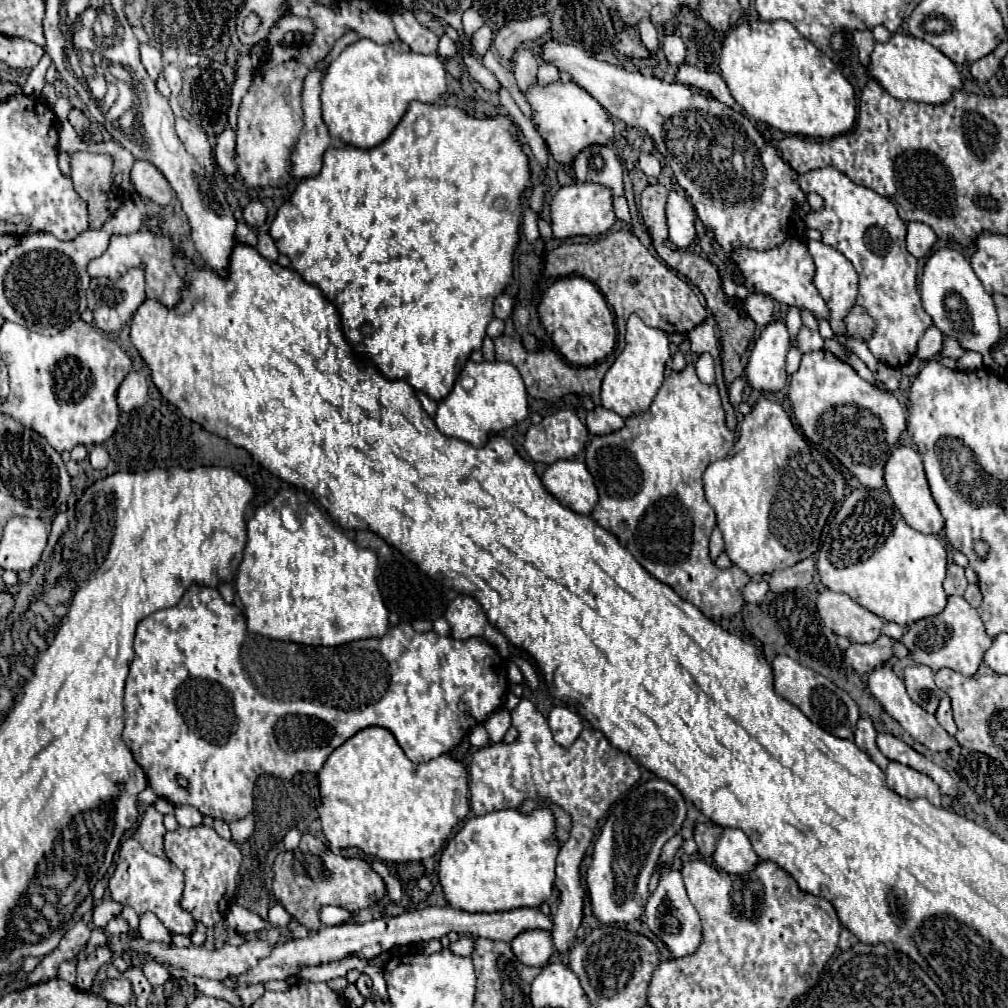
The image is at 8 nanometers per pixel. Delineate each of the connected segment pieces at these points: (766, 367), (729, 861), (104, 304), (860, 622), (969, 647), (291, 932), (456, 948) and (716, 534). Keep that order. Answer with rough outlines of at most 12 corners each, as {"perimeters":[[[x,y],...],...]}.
{"perimeters":[[[783,318],[765,326],[747,362],[755,390],[785,386],[791,336]],[[723,828],[713,862],[729,874],[755,868],[759,856],[743,830]],[[145,266],[87,288],[97,328],[119,332],[145,300]],[[819,592],[821,622],[851,642],[875,642],[883,620],[847,594]],[[963,596],[909,624],[915,664],[969,676],[993,638]],[[297,920],[287,926],[287,938],[307,938],[311,930]],[[459,938],[449,946],[457,956],[469,956],[473,938]],[[719,528],[711,532],[709,556],[715,560],[723,552]]]}

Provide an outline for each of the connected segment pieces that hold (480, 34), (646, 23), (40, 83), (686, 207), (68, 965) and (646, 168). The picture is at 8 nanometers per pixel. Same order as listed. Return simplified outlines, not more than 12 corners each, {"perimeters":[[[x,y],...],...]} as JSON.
{"perimeters":[[[489,24],[473,34],[471,44],[477,58],[493,44],[493,32]],[[647,18],[639,20],[641,40],[655,52],[659,48],[659,32]],[[47,54],[31,70],[25,94],[37,96],[45,86],[45,72],[51,66]],[[669,192],[666,220],[673,244],[695,240],[695,210]],[[75,960],[59,964],[57,978],[75,984]],[[641,152],[639,168],[647,176],[659,176],[657,156]]]}

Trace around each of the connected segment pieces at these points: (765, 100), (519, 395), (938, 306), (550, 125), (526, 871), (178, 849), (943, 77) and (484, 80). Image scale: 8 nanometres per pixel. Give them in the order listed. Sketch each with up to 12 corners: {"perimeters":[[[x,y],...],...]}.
{"perimeters":[[[741,22],[721,76],[757,122],[833,138],[853,86],[789,22]],[[473,362],[437,428],[481,448],[529,414],[509,362]],[[957,250],[927,260],[923,310],[963,350],[1001,336],[991,294]],[[571,82],[539,84],[525,98],[559,164],[607,144],[605,108]],[[547,806],[475,816],[449,840],[453,908],[537,908],[555,884]],[[211,826],[165,834],[185,874],[181,906],[215,926],[239,882],[241,852]],[[913,36],[875,42],[865,68],[899,100],[943,104],[955,64]],[[465,56],[471,74],[485,90],[499,92],[501,84],[491,70],[473,56]]]}

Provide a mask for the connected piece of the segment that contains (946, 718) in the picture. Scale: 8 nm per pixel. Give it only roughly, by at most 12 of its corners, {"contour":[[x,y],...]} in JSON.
{"contour":[[941,698],[935,718],[951,736],[955,736],[955,720],[951,702]]}

